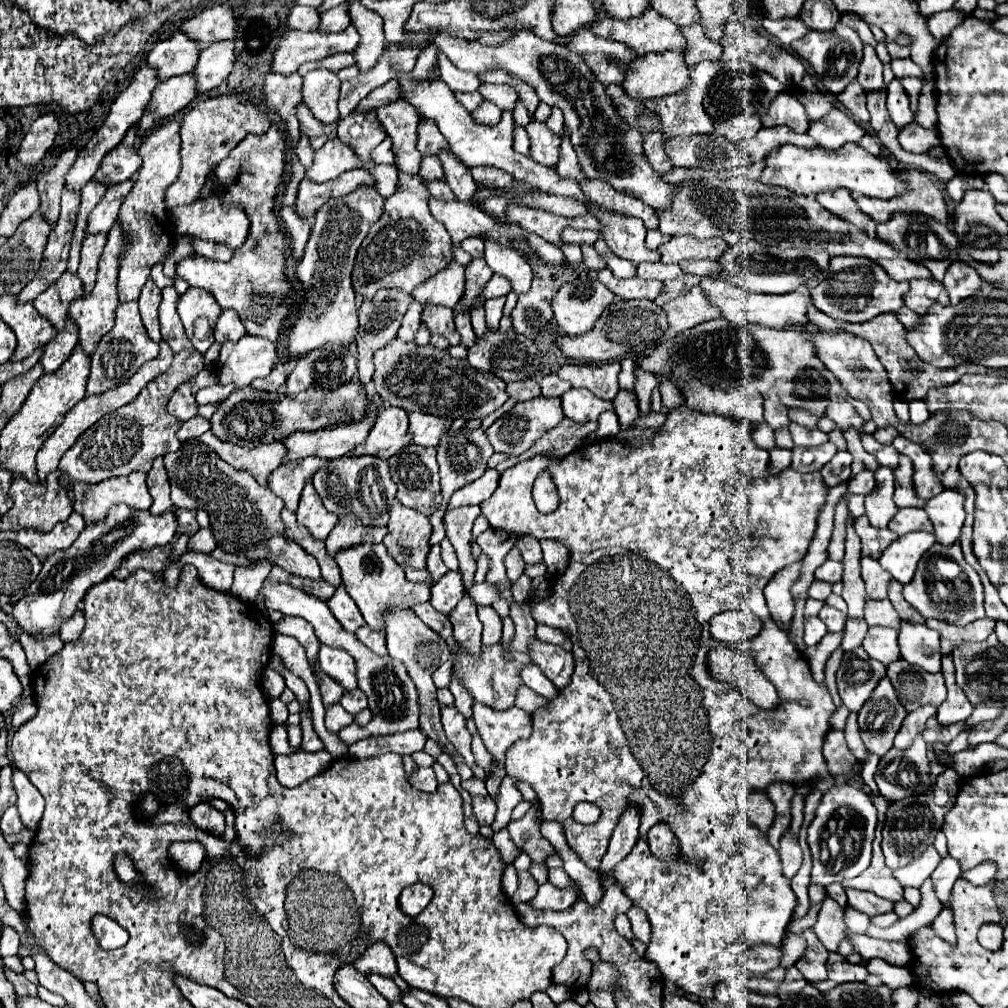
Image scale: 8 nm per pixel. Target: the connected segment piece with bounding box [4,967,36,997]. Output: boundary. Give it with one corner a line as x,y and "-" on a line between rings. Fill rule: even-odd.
8,967
4,969
4,975
6,975
6,979
14,985
14,991
16,991
16,995
36,995
36,985
34,983
30,983
26,977
22,977
22,975
18,975
18,973
14,973
14,971
10,971

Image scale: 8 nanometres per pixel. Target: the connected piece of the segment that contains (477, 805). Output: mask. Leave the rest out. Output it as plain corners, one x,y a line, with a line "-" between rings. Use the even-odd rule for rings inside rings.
472,797
472,811
480,825
492,825
496,805
490,797

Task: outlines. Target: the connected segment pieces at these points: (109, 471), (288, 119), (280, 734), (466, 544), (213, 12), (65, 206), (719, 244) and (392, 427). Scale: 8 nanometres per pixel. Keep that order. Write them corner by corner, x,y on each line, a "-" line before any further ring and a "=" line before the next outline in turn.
174,287
162,289
162,303
158,309
162,339
174,351
174,361
172,361
170,369
166,373
162,373
160,377
156,377
150,385
146,385
132,403
128,403
126,407
120,407
118,411
104,415
84,435
78,437
76,445
70,451
64,453
58,469
62,471
62,485
66,487
66,493
68,493
72,503
74,503
74,489
72,487
78,483
94,485
94,483
100,483
100,481
110,479
110,477
130,475
134,471
148,473
152,467
152,461
156,457
166,455
170,451
178,451
178,447
180,447
180,441
176,437
178,419
174,419
166,413
166,403
178,385
192,379
194,375
198,375
204,367
202,353
196,351
192,347
192,343
188,341
184,327
182,327
182,321
176,313
178,297
180,295
176,293
=
266,73
266,83
262,85
262,95
264,95
264,105
278,113
282,121
288,125
288,141
292,145
292,173
294,173
294,183
286,185
286,191
282,195
282,205
294,203
296,193
298,193
298,183
304,179
304,167
298,161
296,155
296,145
300,141
300,125
296,119
296,105
302,103
302,77
298,73
290,77
282,77
276,73
=
274,725
270,731
270,749
278,755
278,753
294,753
296,749
292,749
288,745
288,737
286,737
286,727
284,725
=
472,505
472,507
452,509
446,513
446,519
444,519
446,537
452,541
452,545
456,549
466,589
472,587
474,573
476,573
476,561
472,557
470,543
472,543
472,523
478,515
480,515
480,507
=
216,5
184,21
180,25
180,31
190,39
194,39
198,47
210,47
214,43
234,39
236,19
228,5
=
64,189
60,219
50,231
40,269
34,275
34,279
20,291
18,303
34,301
42,291
46,291
46,287
50,287
66,271
66,259
68,259
68,251
70,251
70,239
72,239
72,231
74,231
74,223
76,223
78,205
80,205
80,195
=
672,237
668,243
658,247
662,263
680,263
688,259
718,259
728,249
724,239
698,241
694,237
=
386,407
380,411
368,439
364,445
358,445
352,455
374,455
380,459
390,459
402,447
410,443
408,429
408,415
400,407

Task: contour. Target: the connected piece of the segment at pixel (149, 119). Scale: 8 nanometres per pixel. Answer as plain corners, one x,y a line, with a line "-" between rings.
190,73
172,77
166,83
158,83
142,119
138,121
138,137
146,135
158,121
182,111
190,101
194,101
194,97
196,85

